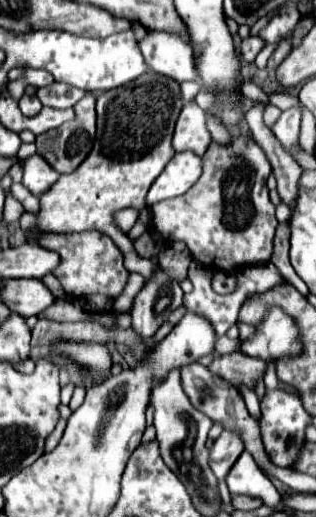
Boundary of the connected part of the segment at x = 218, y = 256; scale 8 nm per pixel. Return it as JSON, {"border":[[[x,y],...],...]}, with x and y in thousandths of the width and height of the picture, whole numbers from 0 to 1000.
{"border":[[[737,253],[718,280],[668,273],[661,288],[636,308],[642,308],[642,335],[579,381],[522,385],[478,400],[491,447],[535,470],[547,466],[585,470],[611,501],[649,516],[680,516],[693,524],[737,528],[775,513],[845,509],[864,493],[864,458],[877,443],[870,400],[851,389],[845,366],[845,342],[858,338],[858,315],[845,315],[845,300],[832,300],[832,288],[807,277],[794,261]]]}

